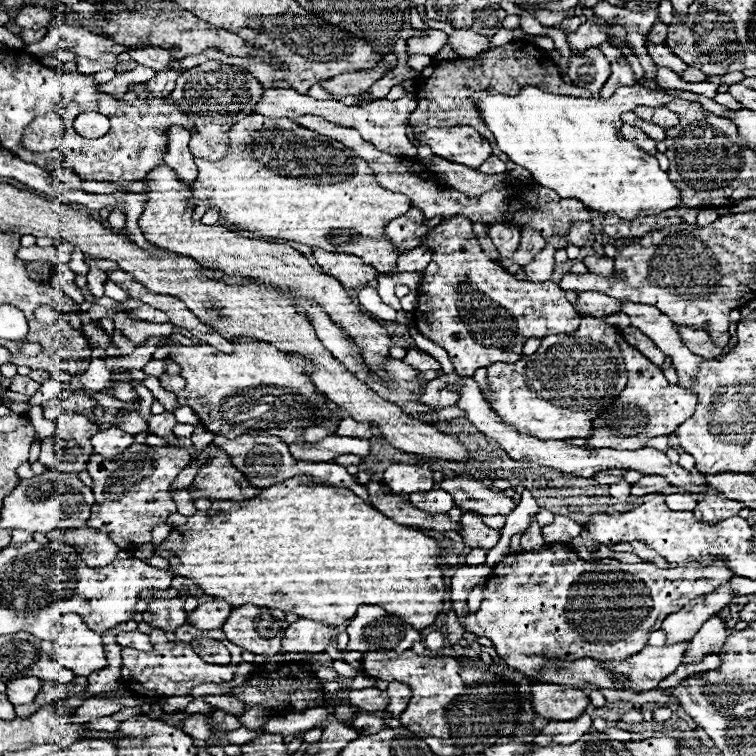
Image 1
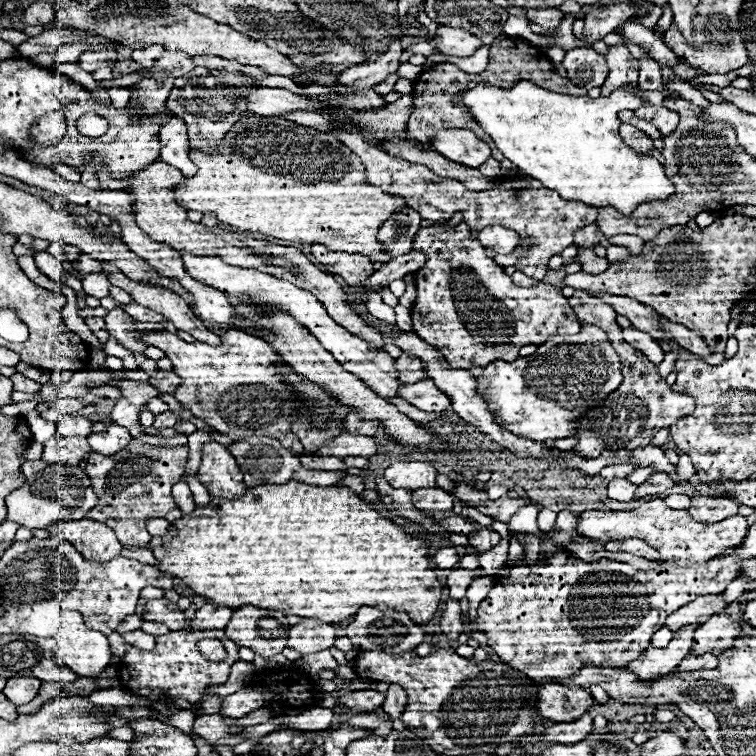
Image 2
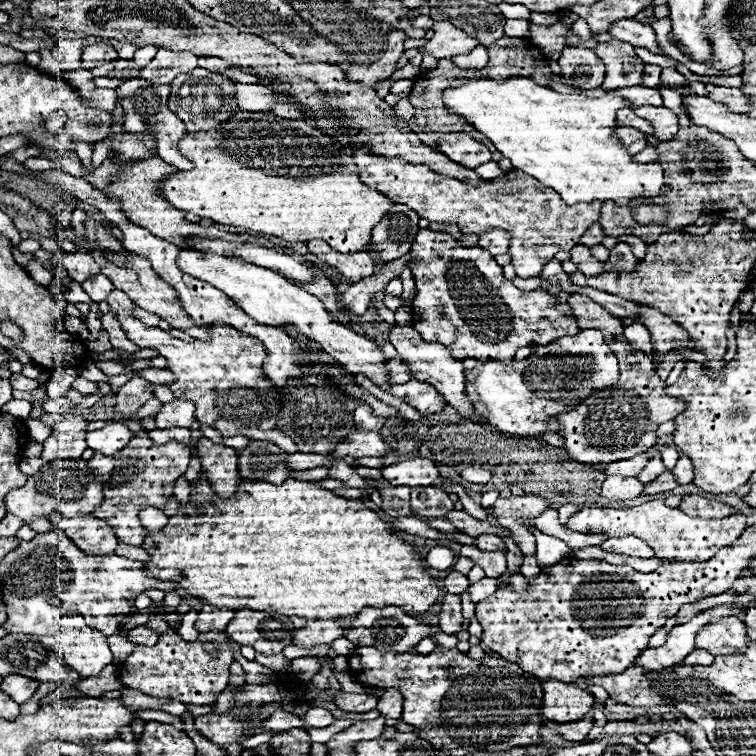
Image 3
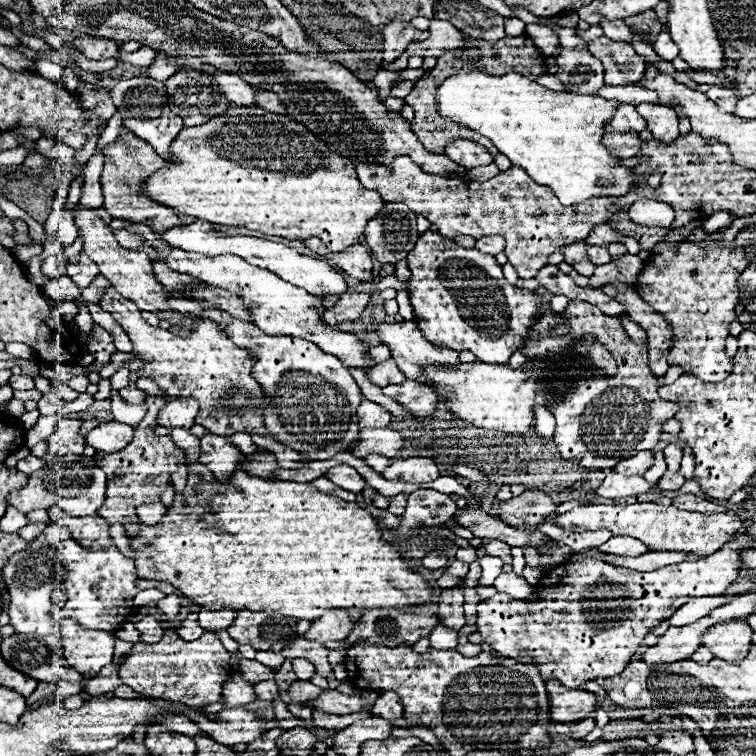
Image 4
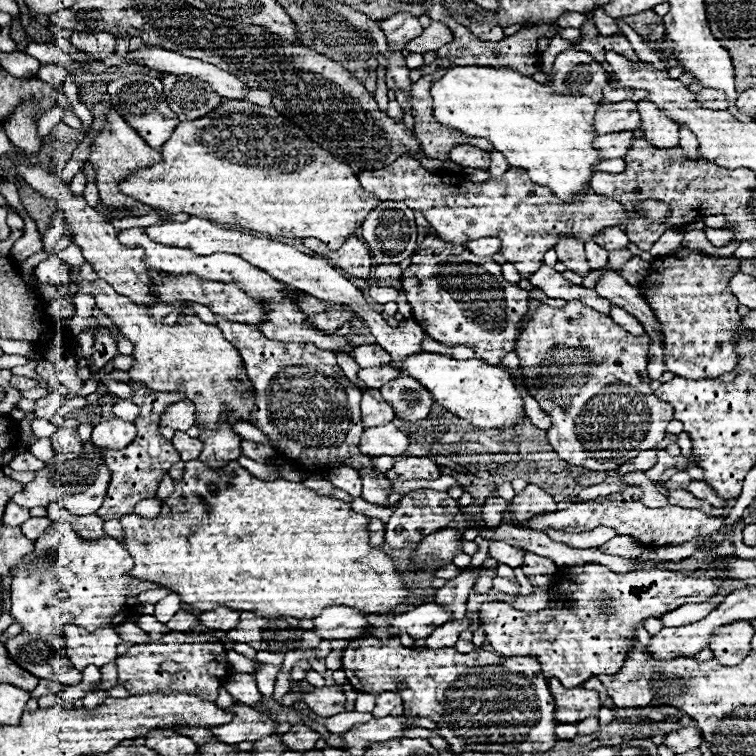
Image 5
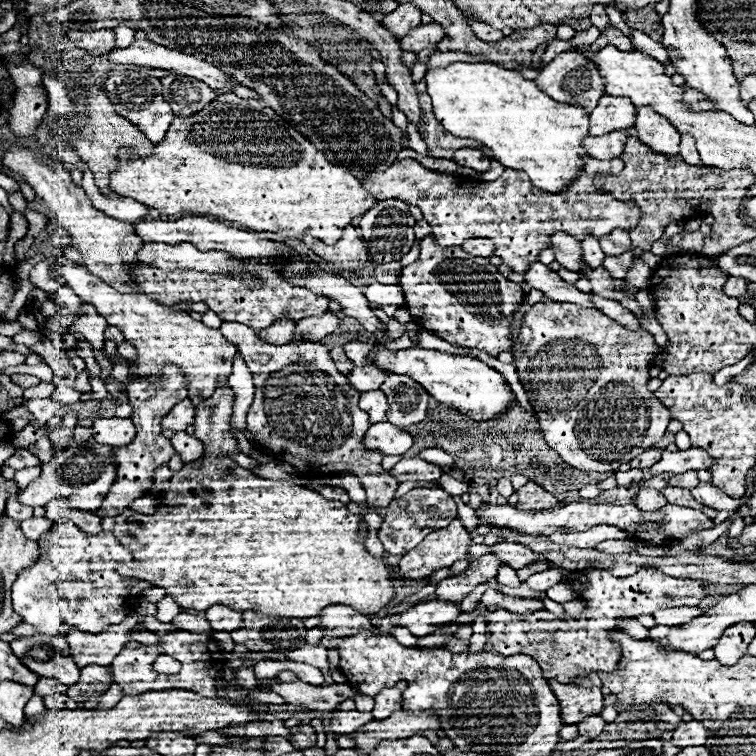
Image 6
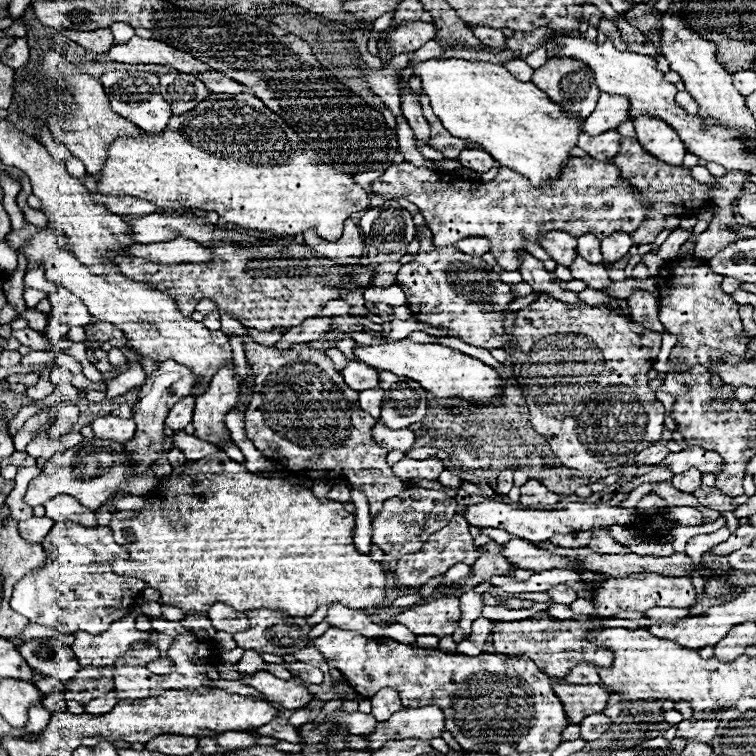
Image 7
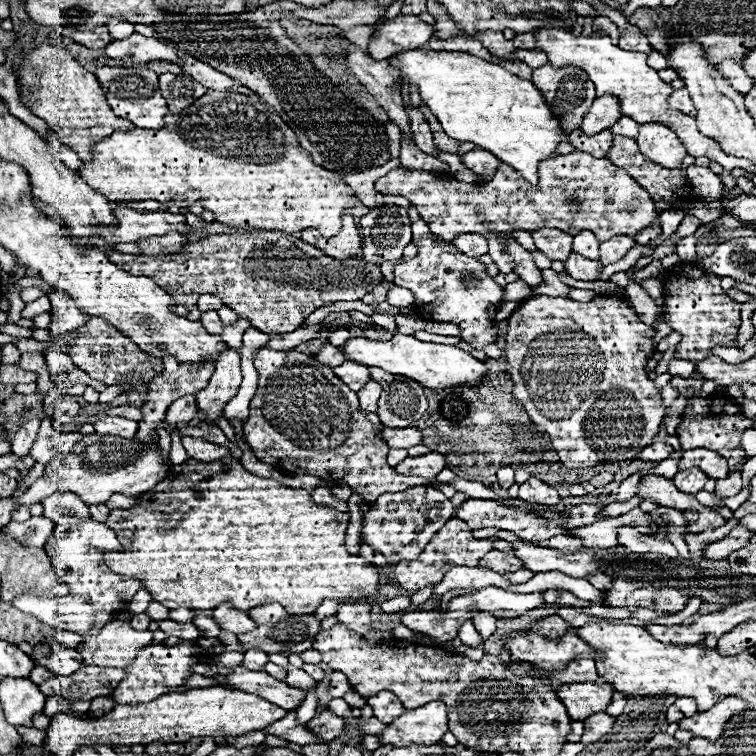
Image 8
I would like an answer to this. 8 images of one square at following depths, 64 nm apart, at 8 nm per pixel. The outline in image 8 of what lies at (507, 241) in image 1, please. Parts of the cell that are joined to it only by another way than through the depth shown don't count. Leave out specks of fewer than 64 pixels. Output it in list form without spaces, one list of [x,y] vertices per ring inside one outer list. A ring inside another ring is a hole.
[[[460,234],[452,240],[466,256],[482,256],[488,252],[488,240],[482,234]]]

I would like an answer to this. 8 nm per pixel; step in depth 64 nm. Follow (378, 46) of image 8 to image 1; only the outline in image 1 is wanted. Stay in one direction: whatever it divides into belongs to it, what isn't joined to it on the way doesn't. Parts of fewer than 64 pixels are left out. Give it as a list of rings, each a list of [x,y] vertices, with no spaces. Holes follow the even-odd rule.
[[[454,30],[450,34],[448,46],[452,46],[454,52],[460,58],[474,58],[474,56],[486,52],[488,48],[492,48],[492,44],[490,44],[488,38],[472,32],[472,30]]]

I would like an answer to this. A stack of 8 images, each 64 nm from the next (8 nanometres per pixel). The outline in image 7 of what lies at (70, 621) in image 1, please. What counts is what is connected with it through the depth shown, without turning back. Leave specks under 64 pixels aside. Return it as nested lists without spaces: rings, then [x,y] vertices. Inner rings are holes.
[[[124,616],[118,622],[112,622],[110,628],[98,636],[88,632],[74,632],[72,650],[80,666],[114,666],[116,658],[130,650],[132,642],[144,642],[148,632],[134,628],[136,618]]]

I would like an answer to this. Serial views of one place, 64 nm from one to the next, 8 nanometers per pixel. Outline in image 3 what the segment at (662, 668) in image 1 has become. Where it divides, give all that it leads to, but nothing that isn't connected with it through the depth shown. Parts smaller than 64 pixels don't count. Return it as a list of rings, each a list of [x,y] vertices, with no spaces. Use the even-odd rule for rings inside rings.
[[[728,604],[710,608],[698,616],[694,616],[690,622],[680,624],[670,630],[668,642],[660,648],[646,648],[638,658],[636,666],[642,666],[644,672],[654,672],[660,668],[672,668],[672,664],[682,664],[682,660],[694,650],[694,636],[696,632],[708,624],[714,618],[724,618],[724,616],[738,616],[742,614],[742,608],[732,608]]]

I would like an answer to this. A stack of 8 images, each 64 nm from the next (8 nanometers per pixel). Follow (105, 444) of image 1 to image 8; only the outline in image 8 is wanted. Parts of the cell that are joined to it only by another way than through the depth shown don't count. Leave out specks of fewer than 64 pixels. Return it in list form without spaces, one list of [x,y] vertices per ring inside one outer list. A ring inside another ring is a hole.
[[[104,416],[94,424],[98,436],[120,436],[120,438],[134,438],[138,430],[138,422],[120,418],[120,416]]]

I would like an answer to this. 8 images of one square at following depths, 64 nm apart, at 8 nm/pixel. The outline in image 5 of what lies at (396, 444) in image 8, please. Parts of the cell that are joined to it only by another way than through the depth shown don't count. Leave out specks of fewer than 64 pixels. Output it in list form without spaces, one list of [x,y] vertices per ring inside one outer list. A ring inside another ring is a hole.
[[[392,422],[386,426],[366,428],[360,440],[360,452],[366,456],[402,456],[408,448],[408,436]]]

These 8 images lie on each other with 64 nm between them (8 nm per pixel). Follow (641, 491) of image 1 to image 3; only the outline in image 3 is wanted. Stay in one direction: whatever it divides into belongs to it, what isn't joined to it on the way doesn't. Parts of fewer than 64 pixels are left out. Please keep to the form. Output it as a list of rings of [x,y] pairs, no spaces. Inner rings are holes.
[[[666,470],[666,472],[662,472],[654,482],[646,484],[646,486],[644,486],[644,490],[642,490],[642,494],[644,494],[644,496],[646,496],[646,494],[660,494],[660,492],[674,490],[676,486],[678,486],[678,482],[674,480],[672,472],[670,472],[670,470]]]

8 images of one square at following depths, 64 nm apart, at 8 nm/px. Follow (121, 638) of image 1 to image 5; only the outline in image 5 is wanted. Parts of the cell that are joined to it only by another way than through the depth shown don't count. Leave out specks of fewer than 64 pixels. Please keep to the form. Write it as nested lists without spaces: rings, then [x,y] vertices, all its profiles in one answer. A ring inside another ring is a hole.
[[[144,614],[144,616],[140,616],[138,626],[140,626],[148,636],[150,636],[150,642],[160,640],[160,636],[164,636],[164,634],[168,632],[166,624],[158,622],[158,620],[156,620],[156,616],[152,616],[152,614]]]

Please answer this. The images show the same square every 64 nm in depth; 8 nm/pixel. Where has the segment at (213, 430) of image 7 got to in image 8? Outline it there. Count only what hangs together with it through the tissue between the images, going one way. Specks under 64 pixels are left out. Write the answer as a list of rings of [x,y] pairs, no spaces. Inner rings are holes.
[[[228,348],[216,362],[216,370],[210,378],[210,384],[196,394],[196,402],[198,402],[198,412],[204,414],[204,420],[200,422],[206,422],[206,424],[212,424],[216,426],[216,420],[222,418],[222,412],[224,412],[224,406],[238,394],[238,388],[240,388],[240,382],[242,382],[242,372],[240,372],[240,356]]]

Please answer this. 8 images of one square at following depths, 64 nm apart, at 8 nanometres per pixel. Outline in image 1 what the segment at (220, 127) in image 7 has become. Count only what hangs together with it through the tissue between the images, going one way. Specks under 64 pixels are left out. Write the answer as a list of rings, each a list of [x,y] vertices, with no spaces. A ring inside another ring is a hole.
[[[250,114],[246,118],[242,118],[238,124],[234,124],[230,128],[230,144],[228,144],[228,154],[222,160],[210,162],[210,160],[202,160],[202,158],[194,158],[196,166],[198,166],[198,178],[192,184],[192,204],[198,206],[200,200],[204,198],[212,198],[212,206],[216,206],[220,210],[220,214],[226,218],[228,224],[236,224],[242,230],[250,230],[250,232],[258,232],[264,238],[282,238],[282,240],[292,240],[298,244],[306,244],[306,246],[320,246],[328,252],[338,252],[338,254],[352,254],[364,260],[364,264],[376,268],[378,274],[394,274],[396,272],[396,262],[398,256],[402,254],[398,248],[394,248],[394,244],[390,244],[390,240],[384,234],[384,228],[388,226],[390,220],[396,220],[398,216],[404,216],[404,212],[408,212],[412,208],[412,204],[408,204],[408,196],[400,194],[400,192],[388,192],[386,188],[382,188],[380,184],[376,184],[376,178],[372,176],[372,170],[368,168],[368,164],[348,146],[316,134],[314,130],[308,130],[304,126],[294,124],[288,118],[264,118],[264,120],[256,120],[256,114]]]

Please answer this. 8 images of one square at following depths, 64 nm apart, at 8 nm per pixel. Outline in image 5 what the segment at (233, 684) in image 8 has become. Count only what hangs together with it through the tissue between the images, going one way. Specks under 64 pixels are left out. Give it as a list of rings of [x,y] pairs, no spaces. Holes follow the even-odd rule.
[[[322,686],[314,688],[312,692],[302,694],[302,702],[310,706],[310,710],[322,718],[346,712],[346,694],[340,686]]]

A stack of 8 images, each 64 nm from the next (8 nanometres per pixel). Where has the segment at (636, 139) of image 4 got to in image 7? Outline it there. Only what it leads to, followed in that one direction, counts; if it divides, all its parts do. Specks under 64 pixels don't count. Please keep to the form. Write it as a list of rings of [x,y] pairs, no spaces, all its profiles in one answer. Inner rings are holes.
[[[616,130],[604,132],[600,136],[588,136],[582,132],[578,136],[578,146],[586,150],[594,160],[612,160],[612,156],[620,152],[620,138],[622,136]]]

